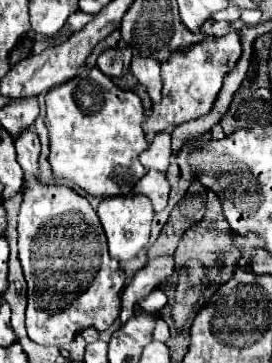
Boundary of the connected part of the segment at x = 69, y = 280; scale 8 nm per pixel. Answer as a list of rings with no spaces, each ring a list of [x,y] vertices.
[[[24,128],[20,136],[16,138],[16,152],[18,152],[18,164],[24,170],[26,188],[22,194],[22,206],[18,212],[18,258],[24,270],[24,278],[28,284],[26,298],[26,328],[30,340],[42,344],[42,346],[58,346],[72,342],[82,330],[94,328],[98,332],[108,330],[120,316],[120,292],[126,284],[126,276],[120,270],[120,264],[110,258],[106,234],[102,230],[100,218],[90,206],[90,202],[76,194],[72,188],[60,186],[60,184],[42,184],[38,180],[40,166],[40,140],[38,134],[32,132],[32,128]]]

